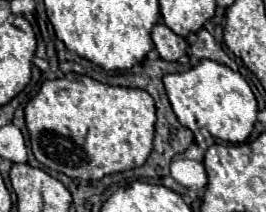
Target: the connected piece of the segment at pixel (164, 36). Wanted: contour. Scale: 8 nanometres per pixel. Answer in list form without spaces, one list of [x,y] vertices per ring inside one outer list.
[[[156,24],[152,28],[152,42],[154,42],[160,58],[168,60],[168,62],[178,60],[188,48],[186,40],[182,36],[174,34],[166,24]]]

